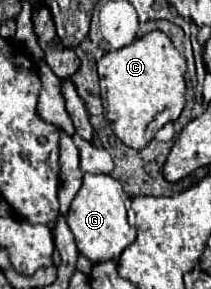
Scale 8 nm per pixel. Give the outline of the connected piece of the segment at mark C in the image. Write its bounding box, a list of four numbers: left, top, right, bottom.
[99,30,187,148]

